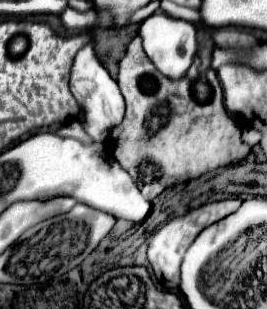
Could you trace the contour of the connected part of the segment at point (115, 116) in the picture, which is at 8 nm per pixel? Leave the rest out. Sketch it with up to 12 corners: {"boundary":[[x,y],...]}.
{"boundary":[[93,44],[75,56],[71,92],[95,142],[121,124],[125,102]]}

